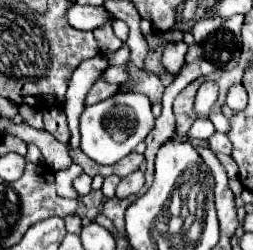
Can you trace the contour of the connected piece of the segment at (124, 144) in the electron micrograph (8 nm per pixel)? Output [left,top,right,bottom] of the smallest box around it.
[80,92,154,164]

